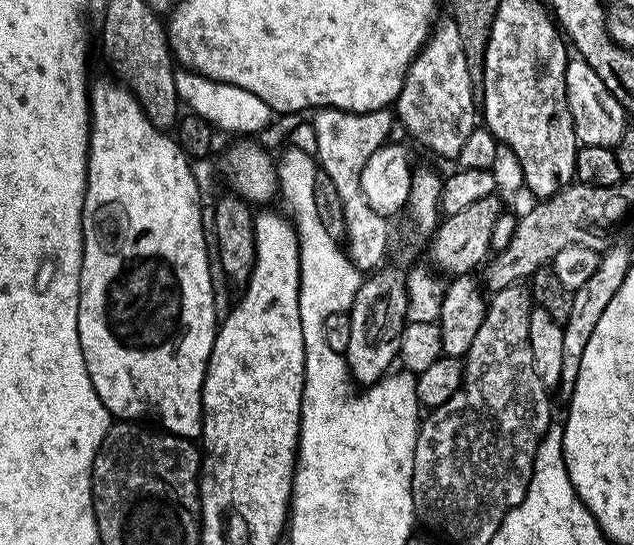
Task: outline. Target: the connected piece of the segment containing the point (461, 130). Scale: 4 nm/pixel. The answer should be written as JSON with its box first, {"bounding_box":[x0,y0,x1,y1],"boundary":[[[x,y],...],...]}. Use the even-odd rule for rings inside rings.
{"bounding_box":[396,19,476,161],"boundary":[[[441,19],[433,24],[430,38],[406,70],[404,85],[396,100],[396,119],[416,142],[454,161],[464,141],[468,141],[468,133],[472,133],[476,126],[476,100],[472,97],[472,77],[468,77],[460,29],[456,29],[454,19]]]}

